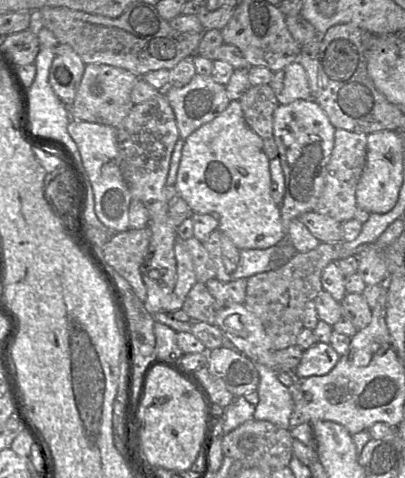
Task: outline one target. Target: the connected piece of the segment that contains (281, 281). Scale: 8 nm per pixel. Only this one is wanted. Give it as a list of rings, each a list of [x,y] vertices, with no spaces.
[[[348,241],[320,243],[308,252],[297,253],[278,269],[261,272],[247,279],[244,305],[261,320],[271,340],[271,350],[281,350],[296,344],[298,334],[304,329],[304,308],[323,291],[322,271],[330,262],[339,260],[343,242]]]

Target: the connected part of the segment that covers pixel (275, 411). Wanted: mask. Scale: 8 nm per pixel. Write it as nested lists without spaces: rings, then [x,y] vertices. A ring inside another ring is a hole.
[[[256,364],[259,373],[257,392],[259,402],[253,413],[254,420],[268,421],[280,428],[289,429],[294,409],[290,389],[277,379],[277,371],[263,364]]]

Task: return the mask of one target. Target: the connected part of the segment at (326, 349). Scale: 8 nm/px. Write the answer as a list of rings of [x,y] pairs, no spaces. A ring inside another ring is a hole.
[[[316,343],[304,350],[300,363],[294,370],[296,378],[322,376],[330,372],[339,361],[338,354],[329,343]]]

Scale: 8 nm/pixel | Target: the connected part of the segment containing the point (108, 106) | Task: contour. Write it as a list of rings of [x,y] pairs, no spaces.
[[[104,64],[86,65],[74,101],[68,107],[70,119],[117,127],[134,106],[131,91],[137,79],[125,69]]]

